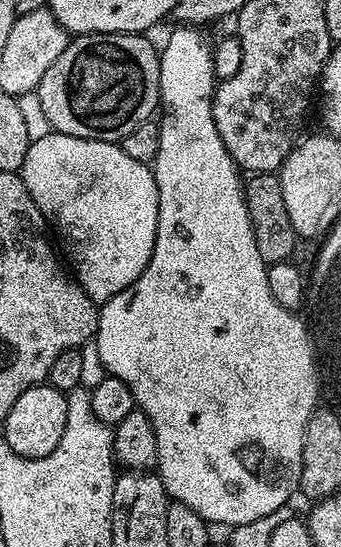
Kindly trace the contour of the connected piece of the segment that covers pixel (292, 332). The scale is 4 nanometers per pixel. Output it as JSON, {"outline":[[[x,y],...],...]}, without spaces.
{"outline":[[[181,24],[173,29],[177,30],[170,32],[169,39],[165,42],[165,47],[162,45],[159,50],[161,56],[161,67],[159,68],[159,92],[161,93],[159,125],[161,131],[159,132],[159,152],[151,164],[153,179],[157,185],[157,195],[159,196],[159,220],[157,221],[157,231],[155,232],[155,248],[153,249],[151,260],[147,264],[147,268],[143,268],[139,280],[135,280],[135,284],[123,288],[123,292],[111,296],[100,307],[97,315],[97,332],[95,335],[97,358],[105,365],[104,373],[106,375],[123,380],[123,384],[127,384],[127,388],[131,388],[131,396],[133,397],[136,409],[142,410],[151,420],[151,424],[155,428],[155,440],[157,441],[157,464],[155,470],[160,477],[161,483],[165,486],[165,493],[169,495],[170,499],[179,504],[187,504],[187,508],[192,508],[194,512],[199,512],[199,516],[210,524],[218,522],[221,526],[249,526],[252,522],[259,521],[260,518],[271,517],[292,496],[293,490],[295,494],[295,491],[298,489],[301,481],[301,465],[303,464],[303,436],[309,423],[309,417],[311,417],[309,406],[314,395],[314,362],[309,362],[309,346],[305,346],[305,338],[308,332],[305,330],[304,321],[301,318],[297,319],[298,315],[294,311],[283,308],[283,304],[279,304],[279,300],[275,300],[275,296],[271,296],[271,288],[267,288],[267,264],[263,260],[263,256],[259,256],[259,248],[255,248],[255,232],[251,228],[251,216],[247,212],[247,204],[245,203],[243,174],[237,165],[234,164],[233,157],[227,152],[223,140],[219,140],[219,132],[215,128],[215,120],[213,119],[215,75],[213,72],[213,51],[210,43],[205,43],[205,38],[200,34],[202,33],[200,29],[188,24]]]}

